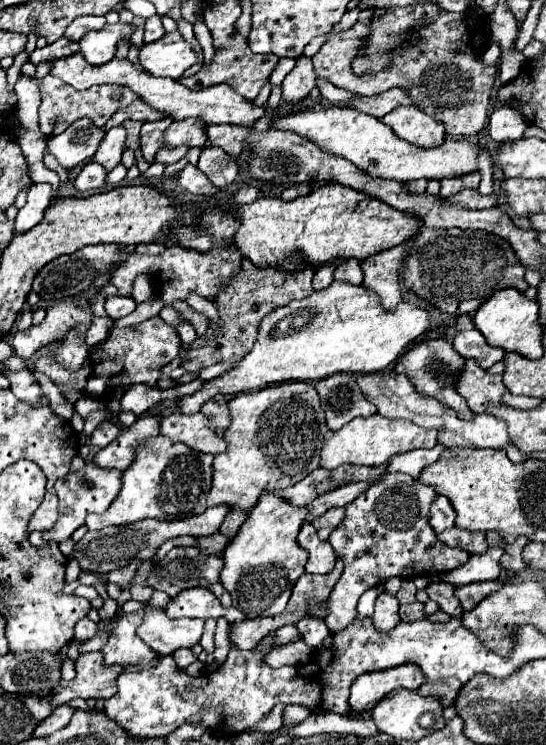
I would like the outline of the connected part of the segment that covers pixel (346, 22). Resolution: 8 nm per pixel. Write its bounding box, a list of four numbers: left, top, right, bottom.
[331,8,359,34]

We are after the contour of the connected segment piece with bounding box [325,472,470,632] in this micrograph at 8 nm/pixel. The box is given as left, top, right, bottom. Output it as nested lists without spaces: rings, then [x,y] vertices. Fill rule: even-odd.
[[[387,472],[359,494],[353,502],[345,506],[343,522],[331,532],[329,542],[333,550],[341,556],[345,570],[335,584],[331,596],[327,598],[327,618],[325,624],[331,632],[347,628],[357,616],[357,602],[361,594],[393,576],[417,578],[429,574],[444,574],[469,559],[469,554],[460,548],[451,548],[440,542],[429,526],[429,508],[437,492],[411,478],[409,474]]]

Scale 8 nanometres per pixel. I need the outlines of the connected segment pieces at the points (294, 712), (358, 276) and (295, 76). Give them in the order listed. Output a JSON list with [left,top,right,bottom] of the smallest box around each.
[[283,704,309,728],[333,258,363,286],[281,56,315,104]]

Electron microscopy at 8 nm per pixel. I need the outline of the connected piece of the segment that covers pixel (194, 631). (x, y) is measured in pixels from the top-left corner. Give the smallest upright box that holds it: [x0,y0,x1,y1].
[137,608,203,656]

